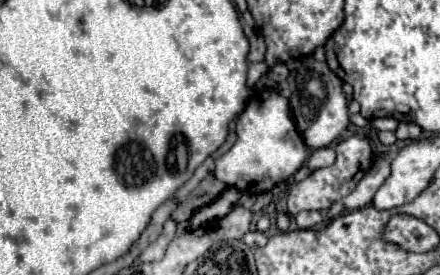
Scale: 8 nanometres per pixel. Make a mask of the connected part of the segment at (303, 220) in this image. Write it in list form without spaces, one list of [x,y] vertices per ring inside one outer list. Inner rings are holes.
[[[302,211],[296,215],[296,223],[300,229],[312,229],[316,225],[320,225],[324,219],[322,219],[322,213],[320,211]]]

